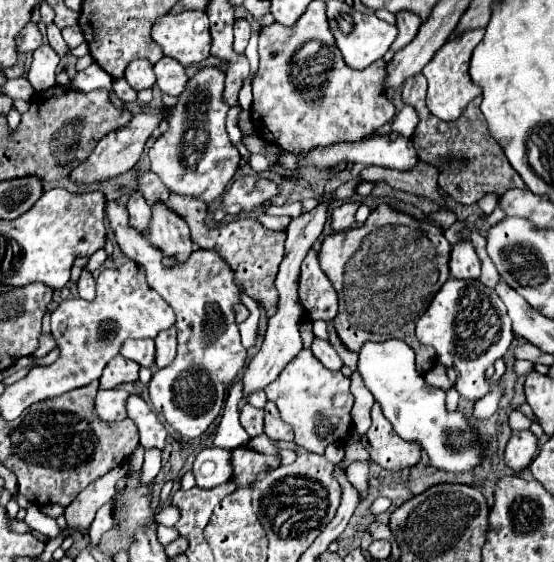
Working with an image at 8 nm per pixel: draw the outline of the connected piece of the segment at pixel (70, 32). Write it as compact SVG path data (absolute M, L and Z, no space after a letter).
M71 26L71 28L65 28L63 30L63 38L65 38L65 42L70 49L76 48L85 40L83 38L83 32L81 32L81 28L79 26Z

